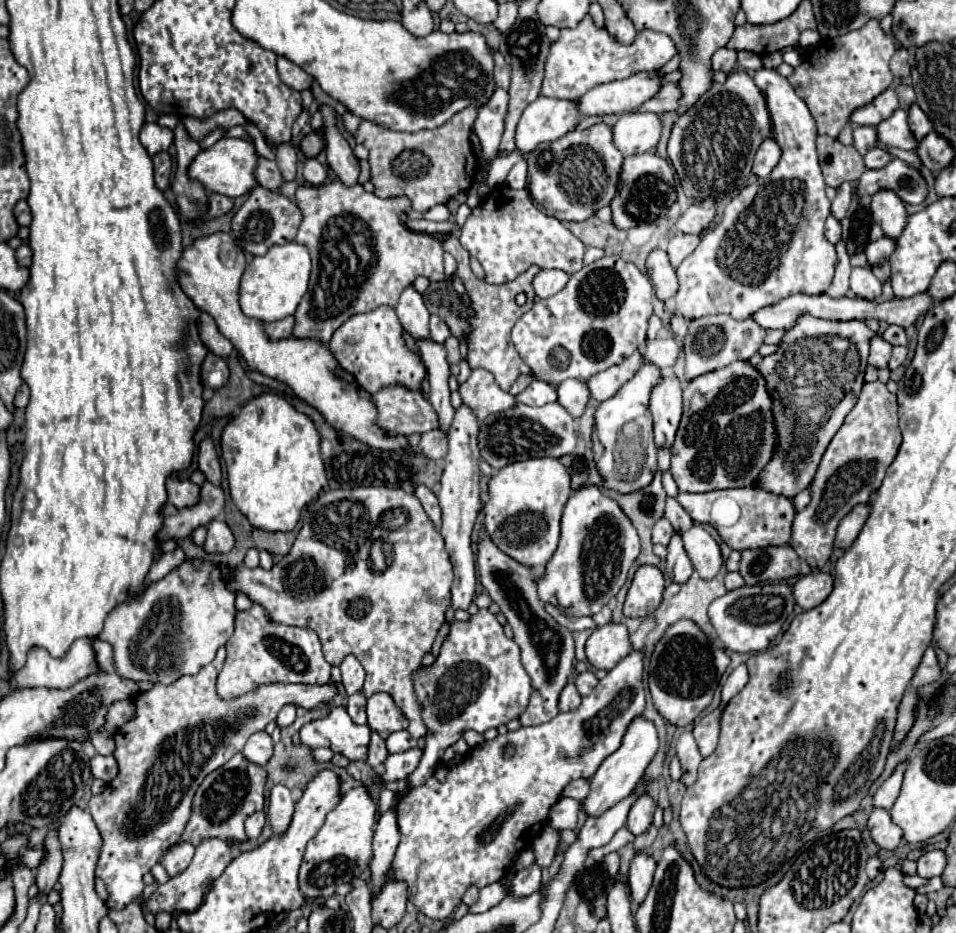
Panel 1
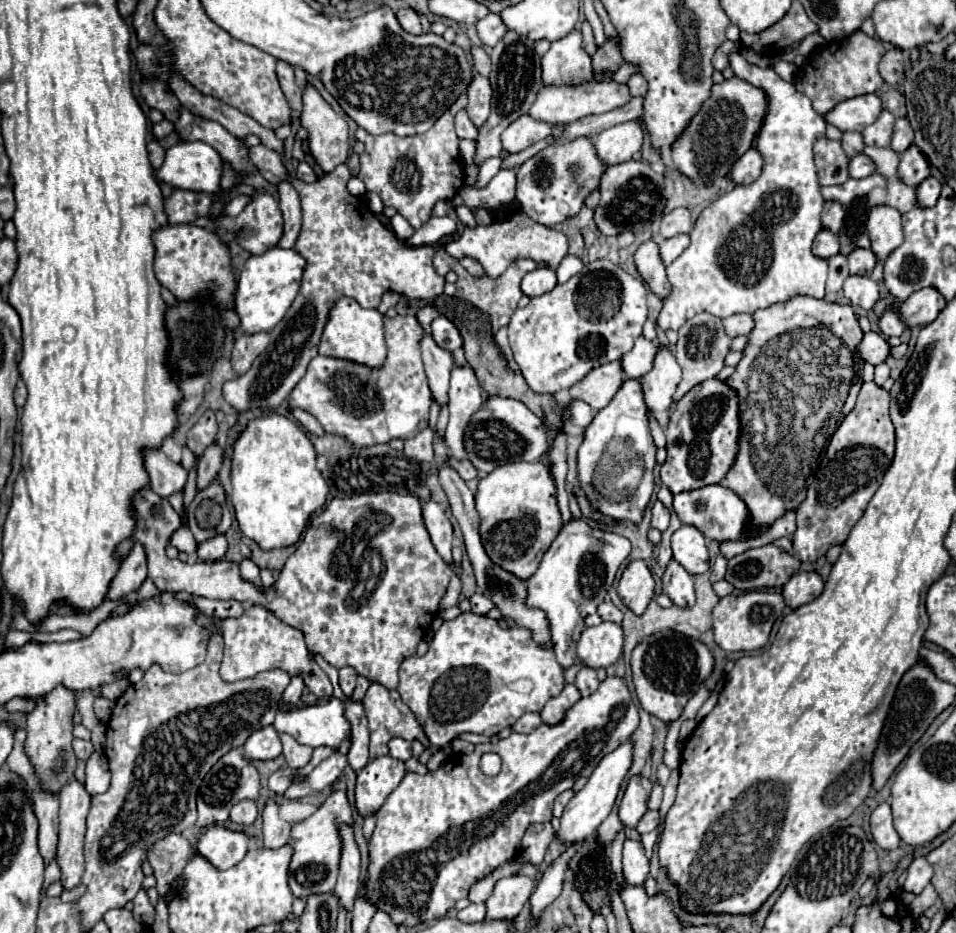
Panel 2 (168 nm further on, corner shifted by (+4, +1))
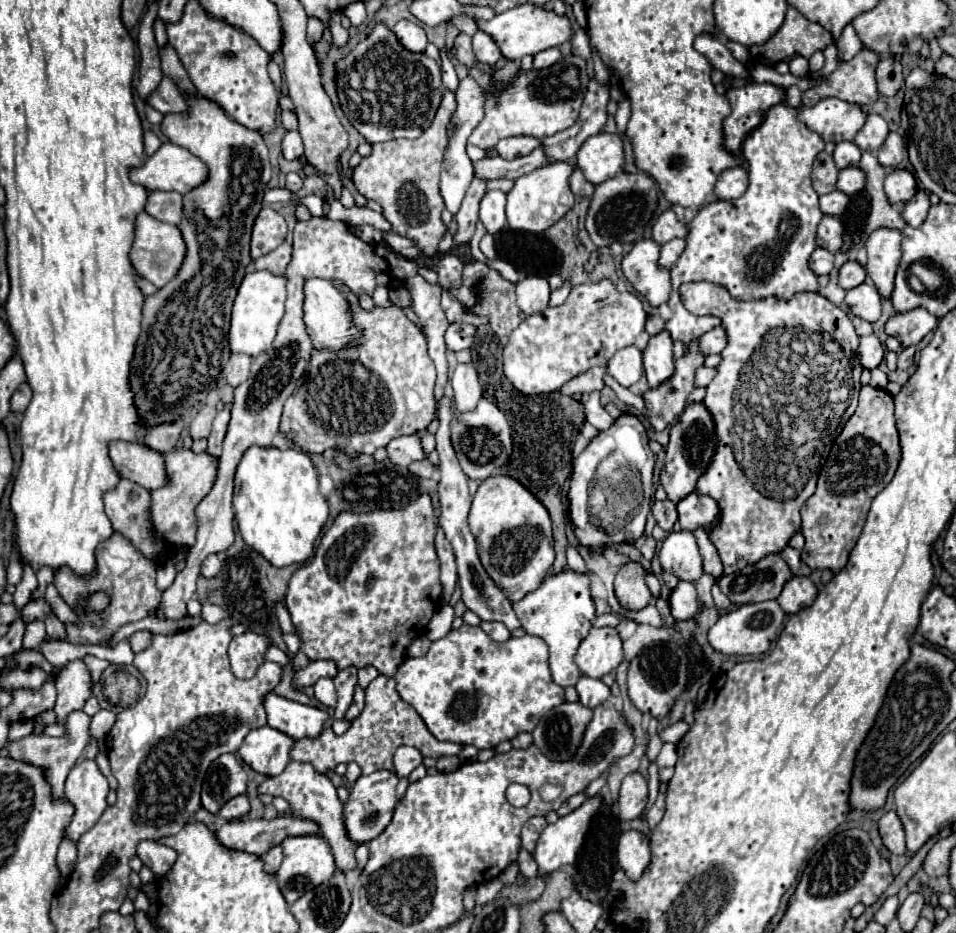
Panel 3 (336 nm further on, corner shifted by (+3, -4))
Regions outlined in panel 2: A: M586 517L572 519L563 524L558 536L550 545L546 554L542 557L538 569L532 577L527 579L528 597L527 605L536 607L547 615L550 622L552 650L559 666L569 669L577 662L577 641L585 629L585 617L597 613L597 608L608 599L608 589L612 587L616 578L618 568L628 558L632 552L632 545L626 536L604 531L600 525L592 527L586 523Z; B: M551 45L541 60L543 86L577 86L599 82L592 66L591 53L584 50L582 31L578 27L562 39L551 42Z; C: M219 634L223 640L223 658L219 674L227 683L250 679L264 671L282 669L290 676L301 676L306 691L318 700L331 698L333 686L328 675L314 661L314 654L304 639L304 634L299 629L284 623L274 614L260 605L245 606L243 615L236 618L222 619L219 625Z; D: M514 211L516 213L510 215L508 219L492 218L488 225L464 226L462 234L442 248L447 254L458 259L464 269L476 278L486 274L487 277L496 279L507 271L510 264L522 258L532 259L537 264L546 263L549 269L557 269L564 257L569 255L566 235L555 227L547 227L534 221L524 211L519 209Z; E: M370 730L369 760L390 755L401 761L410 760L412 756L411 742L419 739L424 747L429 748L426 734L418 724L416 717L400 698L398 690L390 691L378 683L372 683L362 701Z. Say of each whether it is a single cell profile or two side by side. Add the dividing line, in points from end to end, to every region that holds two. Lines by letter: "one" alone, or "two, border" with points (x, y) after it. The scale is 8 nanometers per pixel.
A: one
B: one
C: one
D: two, border (458, 259), (462, 256), (473, 258), (485, 273)
E: two, border (410, 742), (401, 736), (395, 736), (386, 746), (389, 753)

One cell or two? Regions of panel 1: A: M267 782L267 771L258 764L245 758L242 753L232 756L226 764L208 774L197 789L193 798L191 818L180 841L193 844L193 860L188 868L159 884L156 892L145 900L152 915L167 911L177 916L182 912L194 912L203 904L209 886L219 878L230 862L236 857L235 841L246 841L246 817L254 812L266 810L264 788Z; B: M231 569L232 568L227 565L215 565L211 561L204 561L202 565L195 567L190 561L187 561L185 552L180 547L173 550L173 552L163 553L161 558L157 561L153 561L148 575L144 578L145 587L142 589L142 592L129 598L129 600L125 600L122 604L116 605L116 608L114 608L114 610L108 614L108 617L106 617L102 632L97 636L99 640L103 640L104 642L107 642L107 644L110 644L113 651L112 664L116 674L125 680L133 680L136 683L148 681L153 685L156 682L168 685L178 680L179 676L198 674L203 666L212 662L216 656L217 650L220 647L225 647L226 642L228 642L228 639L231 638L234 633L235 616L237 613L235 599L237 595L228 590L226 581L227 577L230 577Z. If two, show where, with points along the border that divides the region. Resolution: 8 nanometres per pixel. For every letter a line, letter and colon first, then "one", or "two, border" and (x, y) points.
A: two, border (233, 844), (220, 837), (206, 837), (194, 848)
B: two, border (186, 561), (180, 563), (160, 579), (145, 586)

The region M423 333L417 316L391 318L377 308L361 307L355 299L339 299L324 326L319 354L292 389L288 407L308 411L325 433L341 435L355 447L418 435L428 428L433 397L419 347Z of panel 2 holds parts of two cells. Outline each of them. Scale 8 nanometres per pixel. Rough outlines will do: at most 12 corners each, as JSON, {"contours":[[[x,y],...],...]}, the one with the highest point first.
{"contours":[[[342,298],[319,354],[369,368],[386,362],[378,309]],[[417,316],[386,362],[318,354],[288,400],[355,447],[410,439],[432,402]]]}

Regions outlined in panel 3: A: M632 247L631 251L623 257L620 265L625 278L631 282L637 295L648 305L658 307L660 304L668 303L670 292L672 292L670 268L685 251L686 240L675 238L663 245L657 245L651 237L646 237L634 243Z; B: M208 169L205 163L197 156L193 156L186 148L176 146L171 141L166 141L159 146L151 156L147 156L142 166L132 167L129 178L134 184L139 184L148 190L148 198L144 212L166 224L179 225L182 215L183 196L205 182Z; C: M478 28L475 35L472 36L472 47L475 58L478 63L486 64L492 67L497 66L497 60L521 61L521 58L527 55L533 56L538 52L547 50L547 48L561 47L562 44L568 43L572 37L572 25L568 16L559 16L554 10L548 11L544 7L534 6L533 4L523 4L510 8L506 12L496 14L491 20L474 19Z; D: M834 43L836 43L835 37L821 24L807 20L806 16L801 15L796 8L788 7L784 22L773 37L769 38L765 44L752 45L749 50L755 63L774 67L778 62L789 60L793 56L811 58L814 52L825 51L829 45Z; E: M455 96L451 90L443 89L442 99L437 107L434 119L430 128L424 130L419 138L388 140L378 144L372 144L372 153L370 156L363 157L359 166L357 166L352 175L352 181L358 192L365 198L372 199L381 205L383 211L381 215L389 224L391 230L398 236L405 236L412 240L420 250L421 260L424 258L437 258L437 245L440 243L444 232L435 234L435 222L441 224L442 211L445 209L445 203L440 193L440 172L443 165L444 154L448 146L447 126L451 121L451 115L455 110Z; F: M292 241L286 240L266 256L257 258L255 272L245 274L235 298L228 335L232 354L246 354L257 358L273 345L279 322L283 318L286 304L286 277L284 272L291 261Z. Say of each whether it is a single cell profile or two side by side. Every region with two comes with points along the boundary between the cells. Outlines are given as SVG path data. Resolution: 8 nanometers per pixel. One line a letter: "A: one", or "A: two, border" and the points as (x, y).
A: two, border (660, 245), (658, 263), (669, 269)
B: two, border (148, 192), (153, 190), (172, 190), (177, 191), (181, 195)
C: two, border (478, 30), (481, 29), (492, 39), (503, 59)
D: one
E: one
F: two, border (256, 271), (265, 270), (283, 275)

